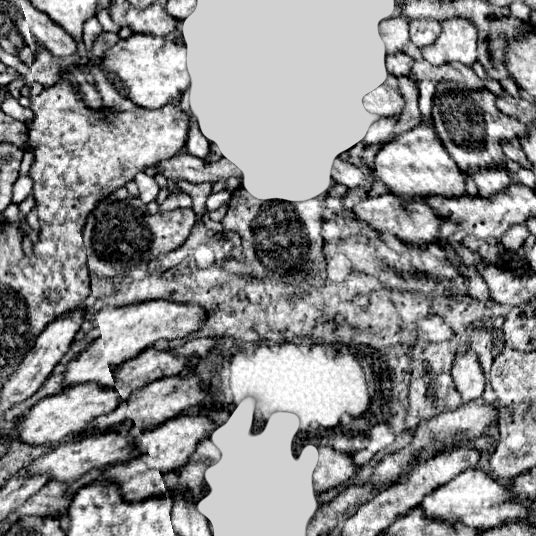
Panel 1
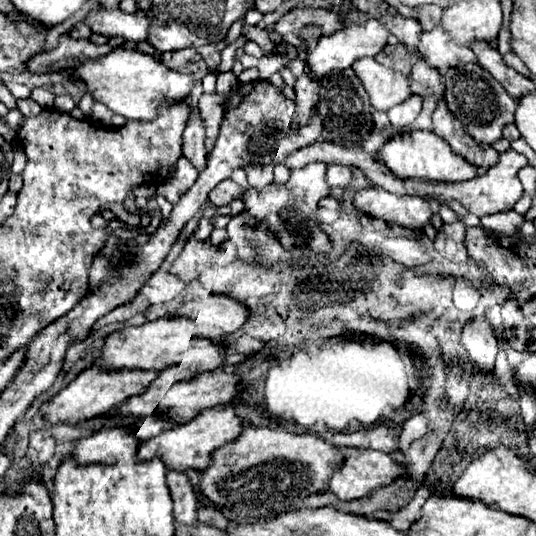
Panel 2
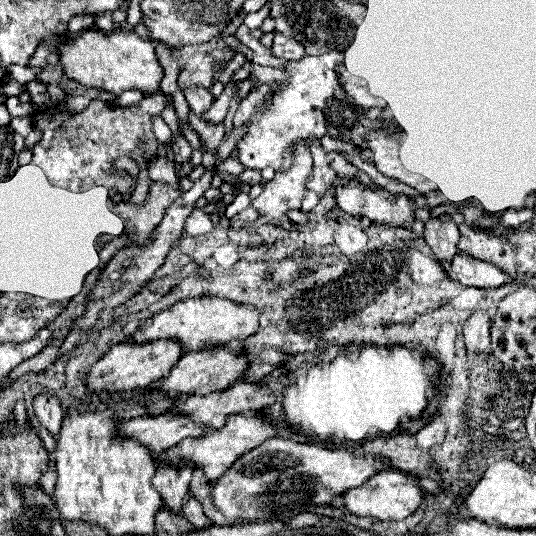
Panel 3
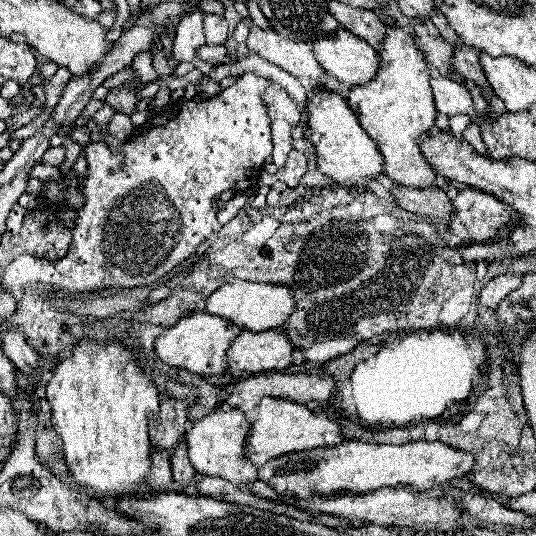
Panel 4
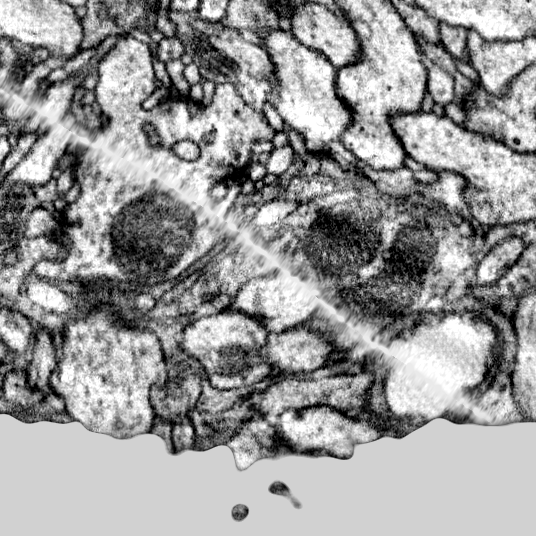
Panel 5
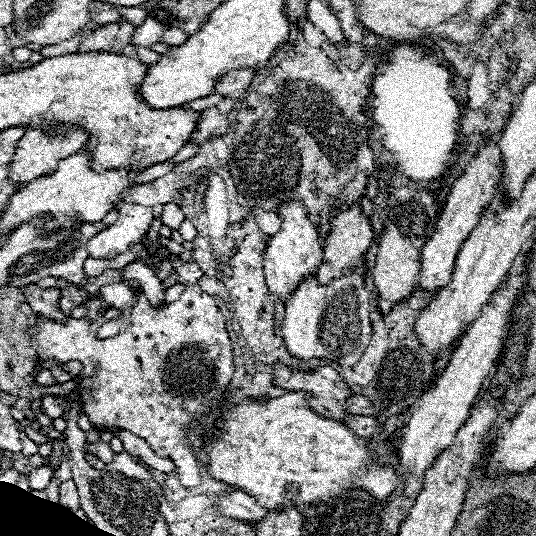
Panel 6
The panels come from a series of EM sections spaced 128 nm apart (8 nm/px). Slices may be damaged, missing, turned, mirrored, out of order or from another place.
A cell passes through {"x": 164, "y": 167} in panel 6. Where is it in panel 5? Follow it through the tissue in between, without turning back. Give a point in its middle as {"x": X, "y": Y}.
{"x": 337, "y": 149}

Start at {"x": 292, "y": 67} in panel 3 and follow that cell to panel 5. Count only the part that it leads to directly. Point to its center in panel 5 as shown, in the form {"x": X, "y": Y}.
{"x": 142, "y": 217}

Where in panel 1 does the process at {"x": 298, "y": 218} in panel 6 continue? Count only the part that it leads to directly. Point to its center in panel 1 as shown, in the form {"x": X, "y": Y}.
{"x": 113, "y": 337}

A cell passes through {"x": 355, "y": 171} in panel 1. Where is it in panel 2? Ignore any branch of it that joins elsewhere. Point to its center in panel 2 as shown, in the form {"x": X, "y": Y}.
{"x": 339, "y": 176}

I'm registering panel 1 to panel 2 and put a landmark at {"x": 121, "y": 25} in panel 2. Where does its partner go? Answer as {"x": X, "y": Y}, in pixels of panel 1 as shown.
{"x": 127, "y": 7}

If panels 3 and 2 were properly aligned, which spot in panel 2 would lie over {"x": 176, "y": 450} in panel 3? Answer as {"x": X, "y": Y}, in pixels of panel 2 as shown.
{"x": 183, "y": 437}

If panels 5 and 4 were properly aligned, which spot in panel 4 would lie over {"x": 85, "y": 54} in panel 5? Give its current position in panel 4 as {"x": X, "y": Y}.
{"x": 93, "y": 59}

